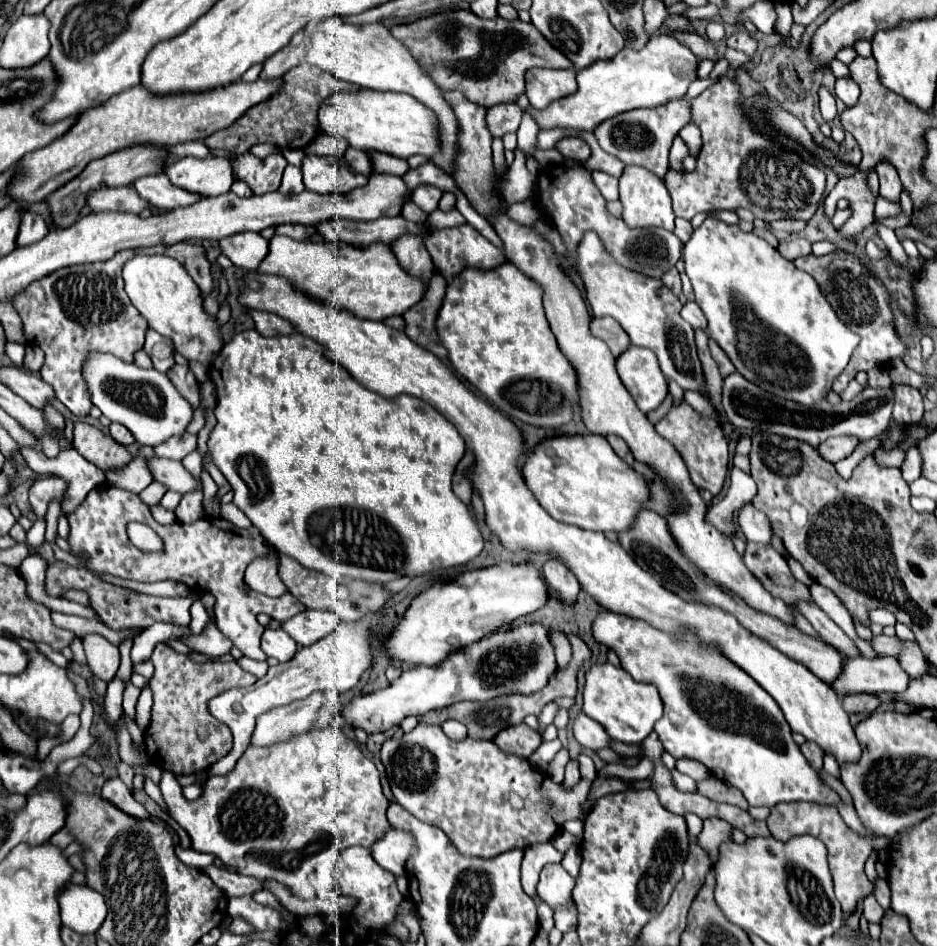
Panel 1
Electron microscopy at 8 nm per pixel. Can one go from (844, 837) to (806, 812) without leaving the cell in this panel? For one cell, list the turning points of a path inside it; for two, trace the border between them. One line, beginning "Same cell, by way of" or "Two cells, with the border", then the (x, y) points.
Same cell, by way of (836, 822)

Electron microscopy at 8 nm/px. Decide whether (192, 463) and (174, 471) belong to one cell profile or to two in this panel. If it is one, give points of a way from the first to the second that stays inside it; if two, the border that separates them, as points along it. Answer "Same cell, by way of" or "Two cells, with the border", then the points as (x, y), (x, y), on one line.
Two cells, with the border (182, 461), (183, 467), (185, 467), (185, 469), (187, 469), (187, 471), (199, 483)

